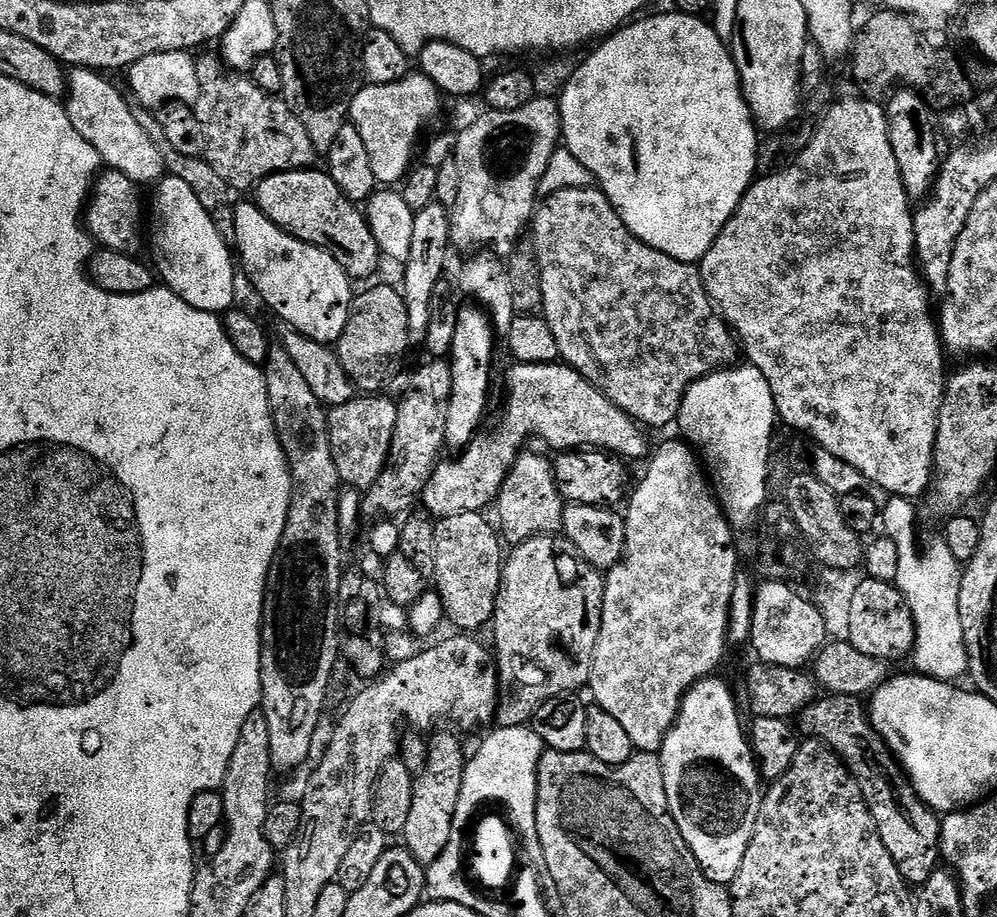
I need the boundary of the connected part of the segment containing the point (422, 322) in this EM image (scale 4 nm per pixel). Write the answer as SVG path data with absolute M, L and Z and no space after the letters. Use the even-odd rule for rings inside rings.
M435 203L426 206L426 210L416 213L414 218L414 235L410 241L410 258L403 261L404 284L402 291L404 301L408 303L408 317L410 318L410 334L412 344L423 345L426 330L430 326L430 302L434 298L437 288L441 287L444 267L448 264L448 252L452 242L452 222L449 209Z

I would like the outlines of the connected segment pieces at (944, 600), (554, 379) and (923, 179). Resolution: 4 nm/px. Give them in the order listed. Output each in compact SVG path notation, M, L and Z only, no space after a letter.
M903 496L891 497L882 508L882 532L889 536L898 546L898 578L895 585L906 598L910 610L914 614L916 623L916 648L912 651L910 664L922 676L929 676L931 680L947 680L960 682L960 679L969 675L968 651L964 645L962 634L962 614L958 610L958 594L960 593L960 577L962 566L954 554L950 554L950 546L946 546L943 539L936 538L929 552L920 553L920 544L916 541L916 508L911 499Z
M517 364L511 365L508 372L508 405L504 408L504 421L497 426L496 432L489 436L477 435L468 447L459 453L460 460L441 459L436 465L430 482L426 482L426 490L422 497L422 508L429 517L443 518L457 516L463 512L484 512L487 504L497 499L500 487L506 482L514 462L525 451L528 436L541 436L557 453L569 450L587 450L598 448L612 453L625 461L643 461L649 455L649 433L630 414L623 412L618 405L612 404L610 398L600 388L596 388L582 374L578 374L567 364Z
M897 87L886 100L890 146L894 146L894 159L902 170L902 182L906 186L909 201L923 202L932 194L936 177L940 174L942 151L940 132L936 129L936 116L915 88Z

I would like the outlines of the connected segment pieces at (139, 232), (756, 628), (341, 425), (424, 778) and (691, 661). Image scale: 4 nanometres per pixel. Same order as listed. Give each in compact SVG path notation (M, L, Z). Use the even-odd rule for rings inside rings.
M104 170L97 175L86 205L86 227L89 236L100 248L118 250L122 254L137 255L146 244L146 200L140 197L141 185L126 174Z
M764 580L756 589L750 648L756 651L755 659L759 663L804 668L811 665L829 639L822 614L813 601L792 587L783 580Z
M360 394L328 412L328 437L338 466L341 485L366 490L388 464L394 426L398 426L398 403L388 394Z
M440 732L428 740L428 761L423 772L415 777L414 806L410 806L410 818L406 818L402 833L403 847L414 854L420 864L433 864L450 842L450 834L454 832L458 794L462 794L465 763L466 752L464 756L464 748L454 733Z
M683 439L668 440L660 449L647 461L648 469L640 480L640 485L635 485L630 499L627 501L628 512L624 516L626 526L626 546L624 547L624 559L607 569L606 583L604 586L604 601L602 602L602 626L598 630L598 642L594 650L594 662L592 663L592 679L590 689L595 703L606 714L612 717L626 730L630 742L634 742L636 752L659 753L664 745L664 739L669 730L674 726L676 715L684 701L684 695L689 692L698 680L709 679L712 672L724 660L724 648L729 647L728 643L728 619L730 618L730 594L734 594L734 582L738 571L738 548L734 543L734 529L720 509L720 501L716 493L710 487L709 477L694 451L693 445Z

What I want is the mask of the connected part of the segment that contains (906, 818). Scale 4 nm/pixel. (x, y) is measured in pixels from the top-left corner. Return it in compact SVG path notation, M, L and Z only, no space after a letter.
M824 694L807 704L798 717L798 728L805 737L827 744L851 772L864 795L866 806L876 823L878 834L890 850L890 858L898 866L909 885L922 886L941 863L941 817L922 802L914 790L896 755L872 725L865 701L859 696Z

